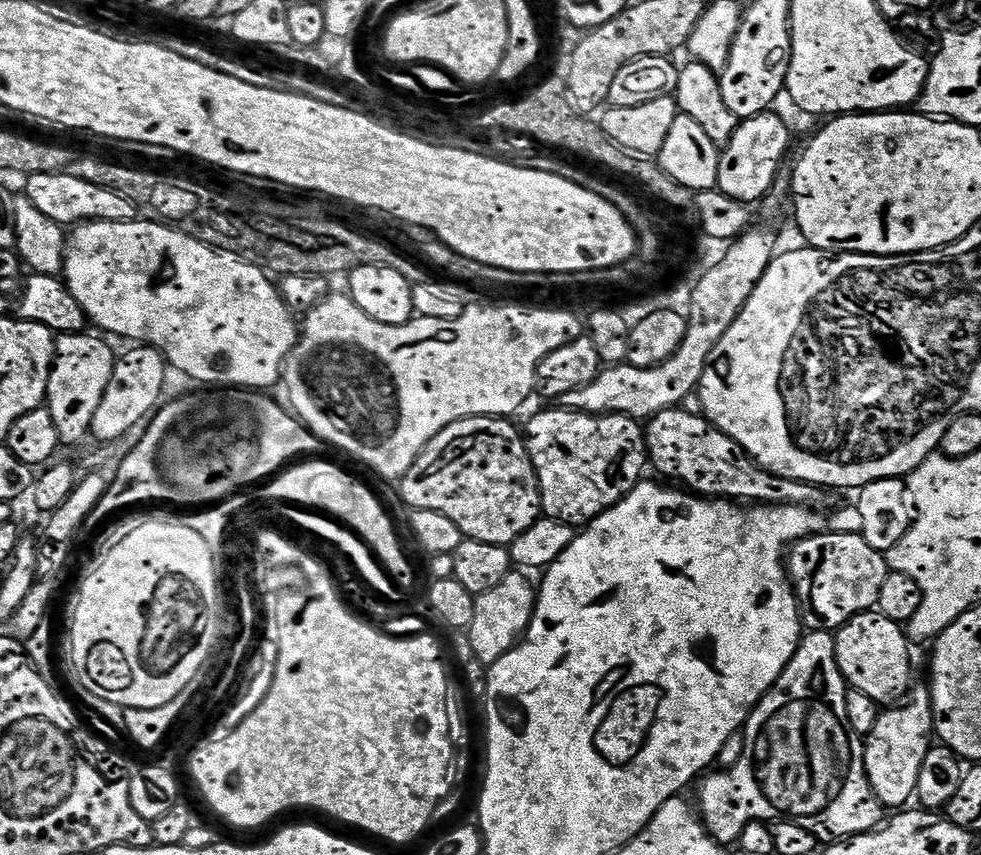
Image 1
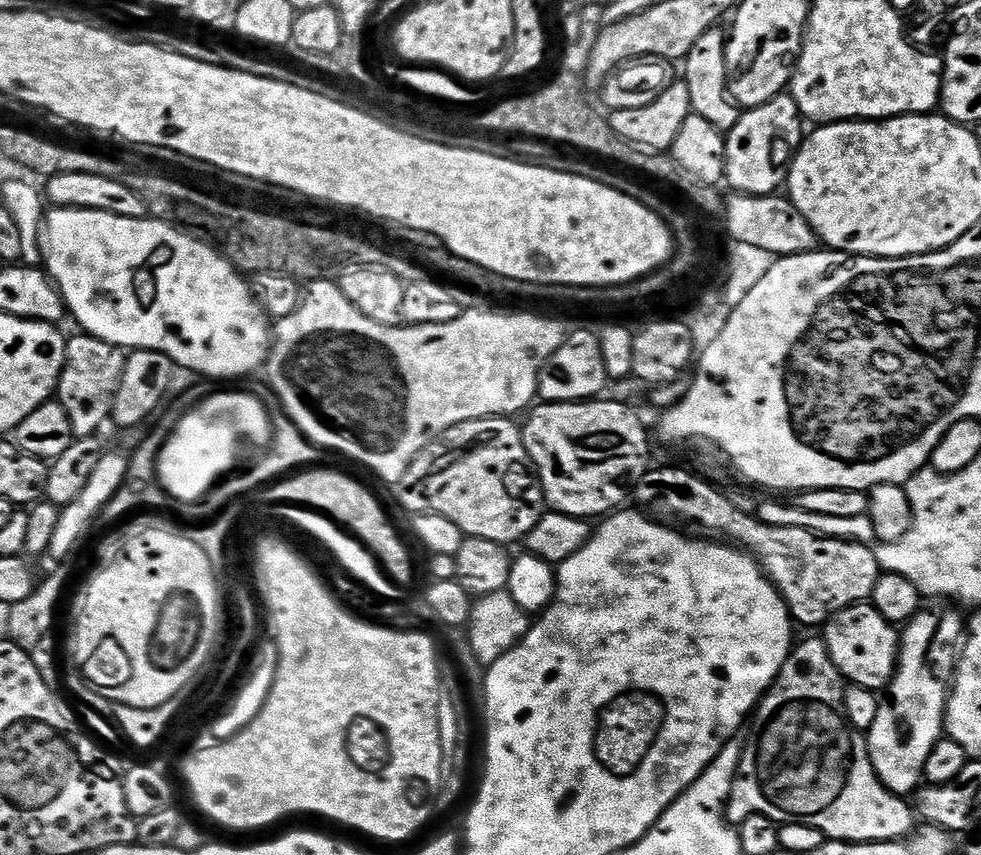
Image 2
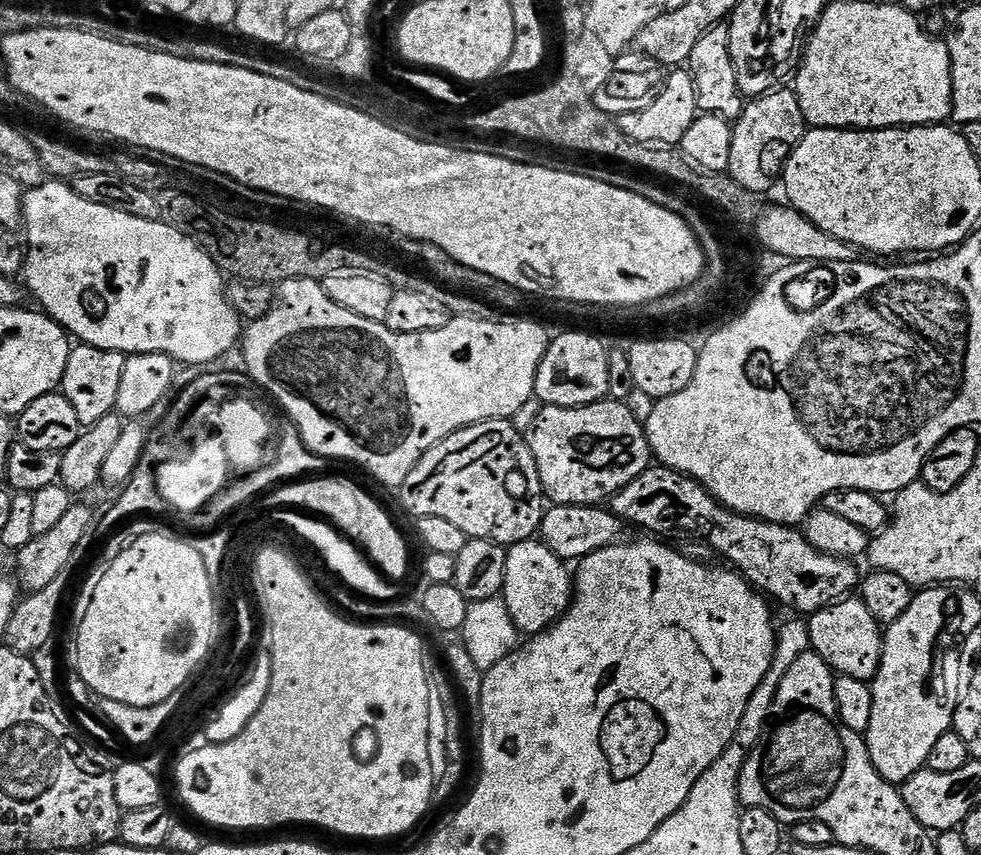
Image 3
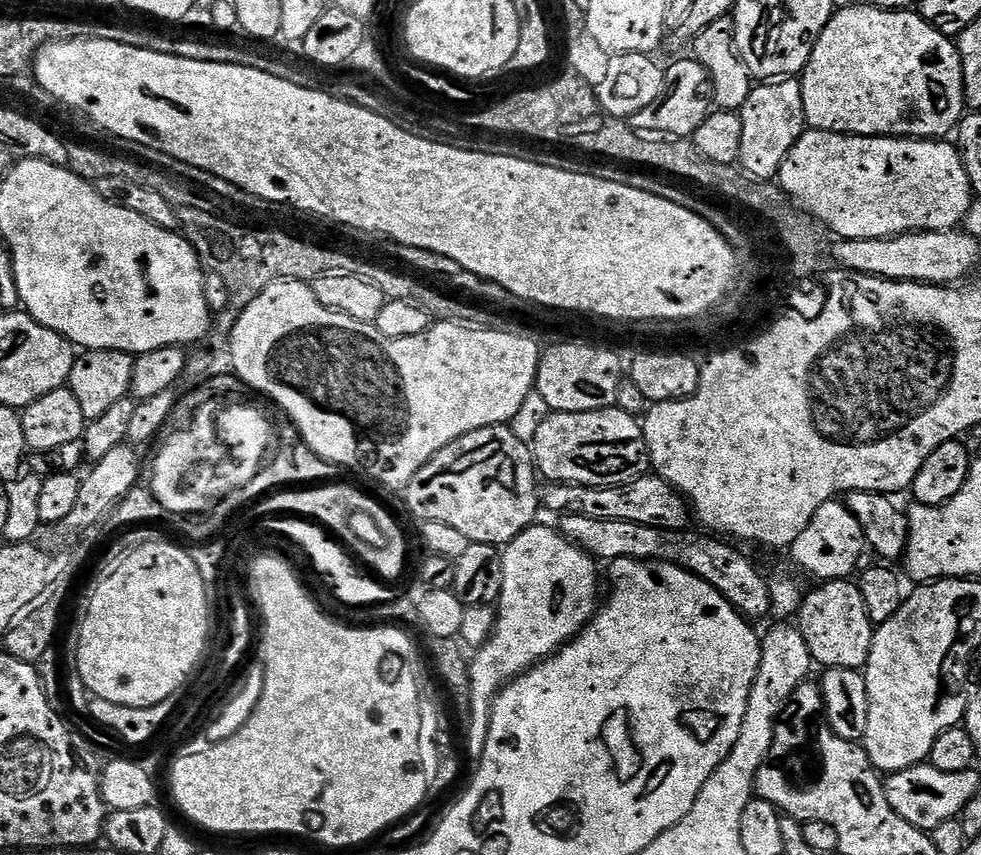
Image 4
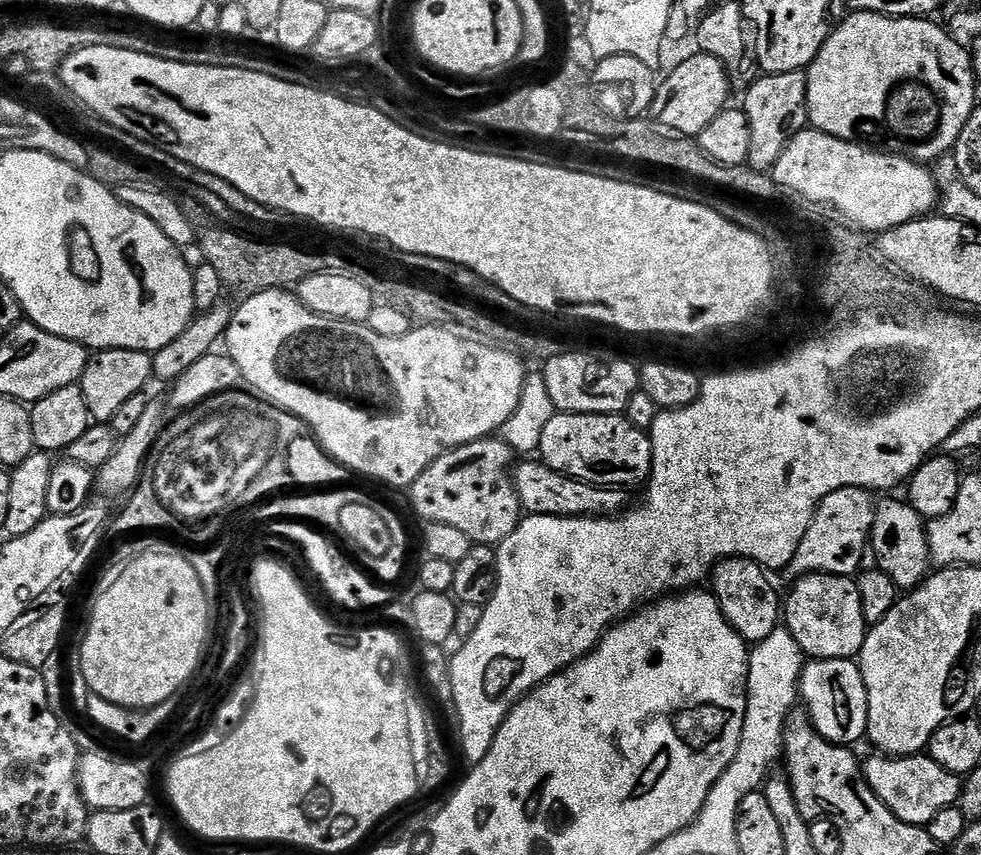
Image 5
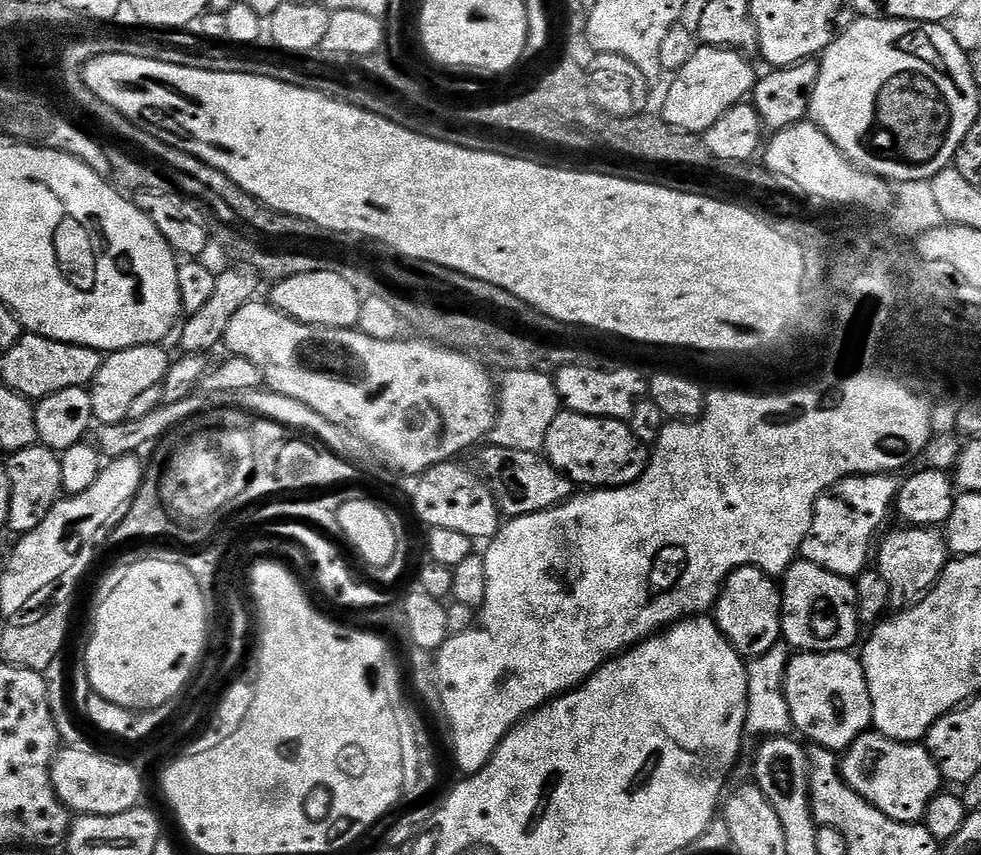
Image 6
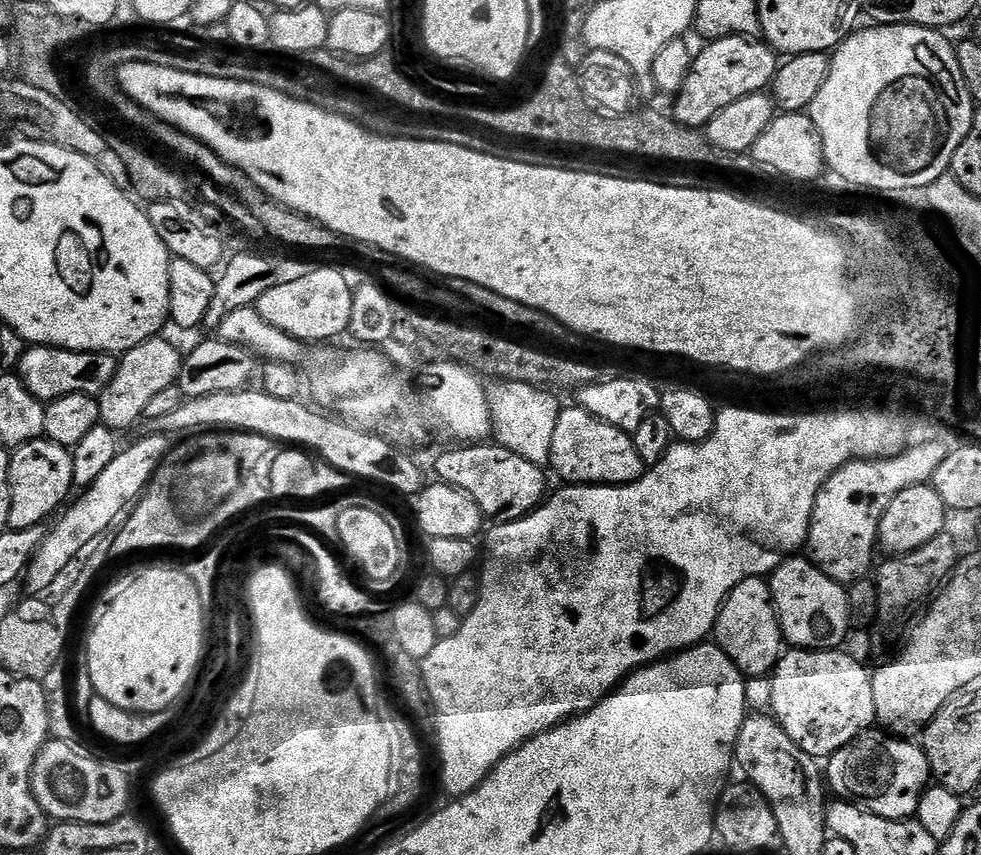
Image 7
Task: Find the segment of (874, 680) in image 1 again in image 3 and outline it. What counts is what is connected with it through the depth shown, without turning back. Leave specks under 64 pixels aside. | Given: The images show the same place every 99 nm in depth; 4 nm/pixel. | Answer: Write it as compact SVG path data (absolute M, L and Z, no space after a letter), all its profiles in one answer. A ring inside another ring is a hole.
M859 598L839 600L820 612L811 613L806 621L809 626L811 651L817 652L831 666L833 673L865 682L875 680L884 653L882 626L876 621L874 614L866 610Z

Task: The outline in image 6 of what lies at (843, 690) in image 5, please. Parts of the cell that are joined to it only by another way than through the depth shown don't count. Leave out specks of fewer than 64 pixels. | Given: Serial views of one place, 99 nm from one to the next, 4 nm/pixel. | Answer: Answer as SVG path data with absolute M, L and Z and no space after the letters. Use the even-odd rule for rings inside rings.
M851 651L846 652L800 652L793 655L788 662L788 668L784 672L784 693L786 702L790 706L790 718L792 727L805 741L813 745L843 750L869 731L872 723L872 703L870 702L870 690L864 677L864 665L859 659L852 657Z

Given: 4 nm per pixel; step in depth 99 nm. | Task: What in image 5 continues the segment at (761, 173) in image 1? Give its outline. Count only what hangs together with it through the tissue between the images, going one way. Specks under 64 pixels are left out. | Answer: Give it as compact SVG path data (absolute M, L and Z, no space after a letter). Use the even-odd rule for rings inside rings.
M803 71L761 75L742 96L742 107L750 122L748 164L757 172L768 172L786 150L792 137L809 127L808 77Z

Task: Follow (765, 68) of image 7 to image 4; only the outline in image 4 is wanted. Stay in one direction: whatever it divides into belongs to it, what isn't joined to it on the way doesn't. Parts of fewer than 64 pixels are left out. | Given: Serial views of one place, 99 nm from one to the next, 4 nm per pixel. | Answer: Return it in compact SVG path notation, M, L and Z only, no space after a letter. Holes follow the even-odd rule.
M695 58L688 60L676 60L672 65L667 65L664 81L662 82L662 94L646 106L638 114L630 118L630 123L641 134L655 134L660 138L691 138L706 122L708 113L713 111L712 79L706 70Z

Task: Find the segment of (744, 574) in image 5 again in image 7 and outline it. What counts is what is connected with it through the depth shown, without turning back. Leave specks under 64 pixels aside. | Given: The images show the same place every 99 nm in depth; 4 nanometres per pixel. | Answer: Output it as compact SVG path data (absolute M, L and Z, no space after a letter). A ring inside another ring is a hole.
M763 575L747 576L728 592L716 616L714 642L738 666L745 677L771 673L782 655L782 633L772 605L772 589Z

